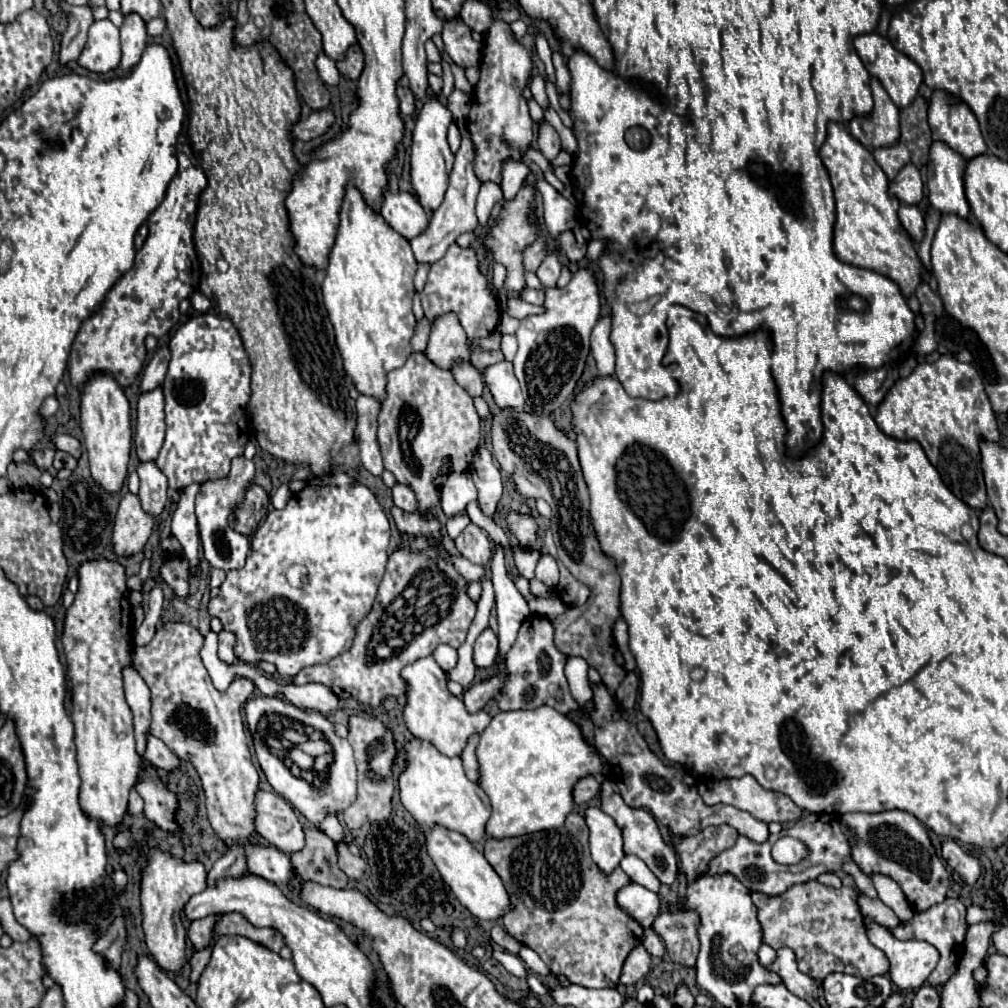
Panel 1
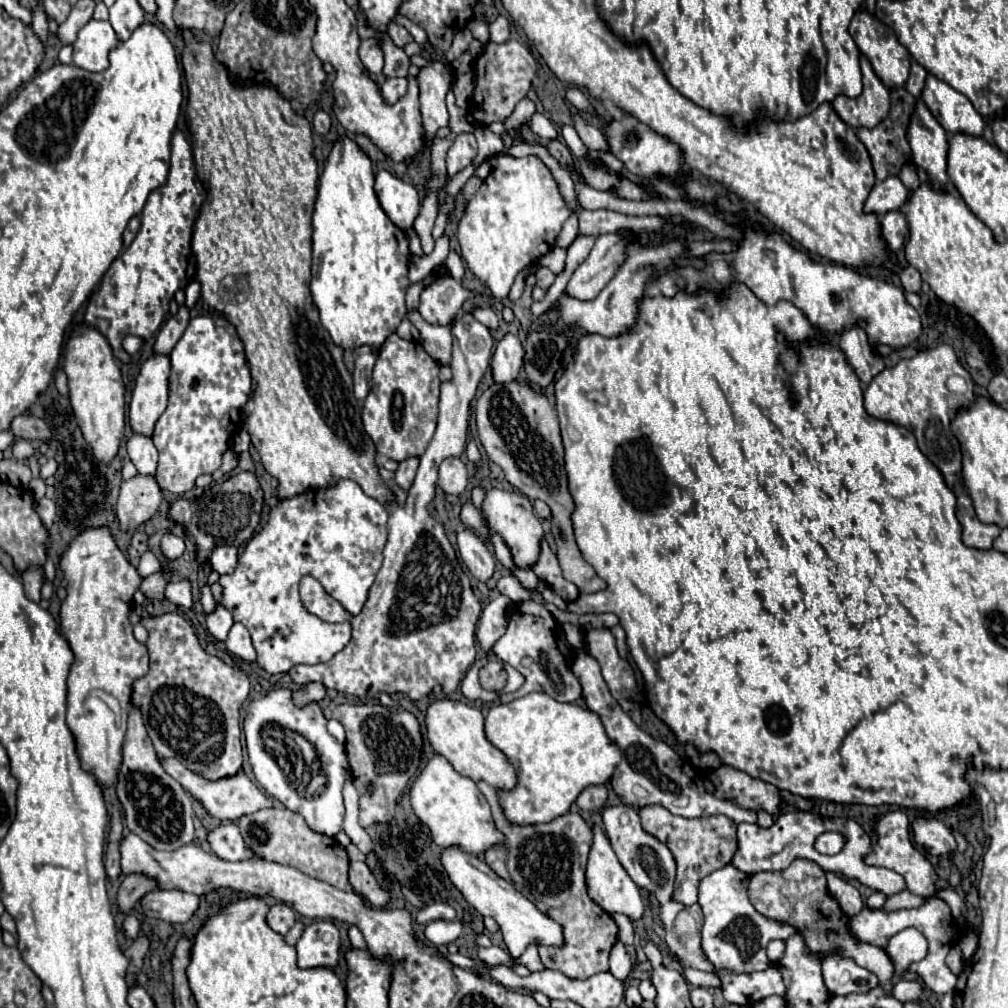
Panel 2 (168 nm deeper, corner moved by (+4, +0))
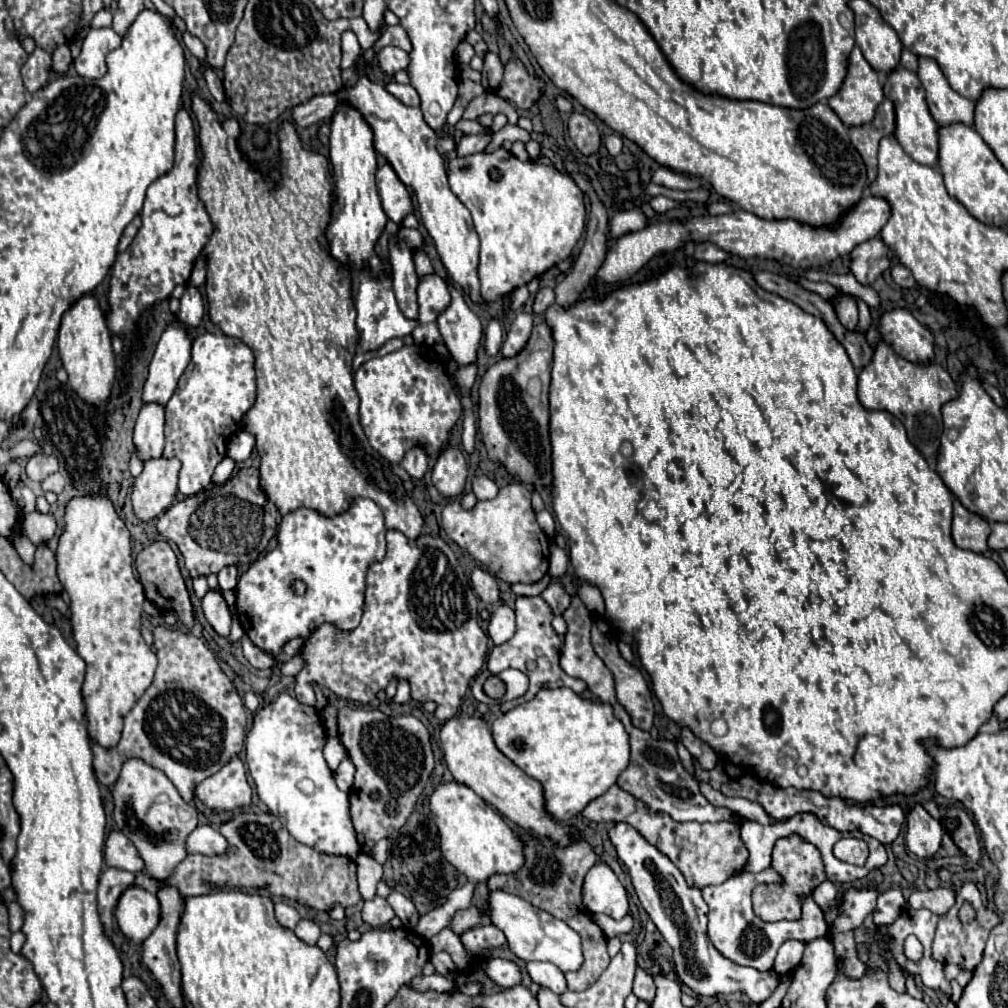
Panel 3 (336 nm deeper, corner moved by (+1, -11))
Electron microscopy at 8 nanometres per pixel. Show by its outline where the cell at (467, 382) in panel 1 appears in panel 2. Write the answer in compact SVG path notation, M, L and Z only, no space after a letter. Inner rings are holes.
M407 311L407 319L419 329L423 349L441 365L449 365L451 361L451 329L443 325L427 323L417 311Z

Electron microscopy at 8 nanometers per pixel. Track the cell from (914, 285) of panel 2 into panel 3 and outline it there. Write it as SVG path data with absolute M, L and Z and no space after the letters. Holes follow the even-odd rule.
M898 264L898 266L892 268L892 278L894 278L894 282L896 282L898 286L902 286L902 288L914 288L914 284L916 284L912 272L910 272L906 266L902 266L902 264Z

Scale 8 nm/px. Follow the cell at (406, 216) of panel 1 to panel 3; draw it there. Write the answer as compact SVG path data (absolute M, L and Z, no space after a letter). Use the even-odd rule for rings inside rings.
M384 164L382 168L378 168L376 188L378 188L386 216L394 224L400 226L402 220L414 212L414 208L412 208L412 200L410 200L406 186L400 182L400 178L396 176L396 172L392 170L390 164Z

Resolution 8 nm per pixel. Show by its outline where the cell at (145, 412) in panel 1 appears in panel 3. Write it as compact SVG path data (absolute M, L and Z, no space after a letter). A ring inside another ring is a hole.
M172 322L154 352L154 358L148 368L148 378L142 388L142 404L158 402L160 406L166 406L172 398L178 378L186 370L190 362L190 336L180 326L180 322Z

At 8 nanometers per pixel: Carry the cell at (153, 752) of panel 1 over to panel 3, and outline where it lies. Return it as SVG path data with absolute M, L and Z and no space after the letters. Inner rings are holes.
M234 758L220 772L194 786L194 798L214 814L252 806L252 788L240 758Z

